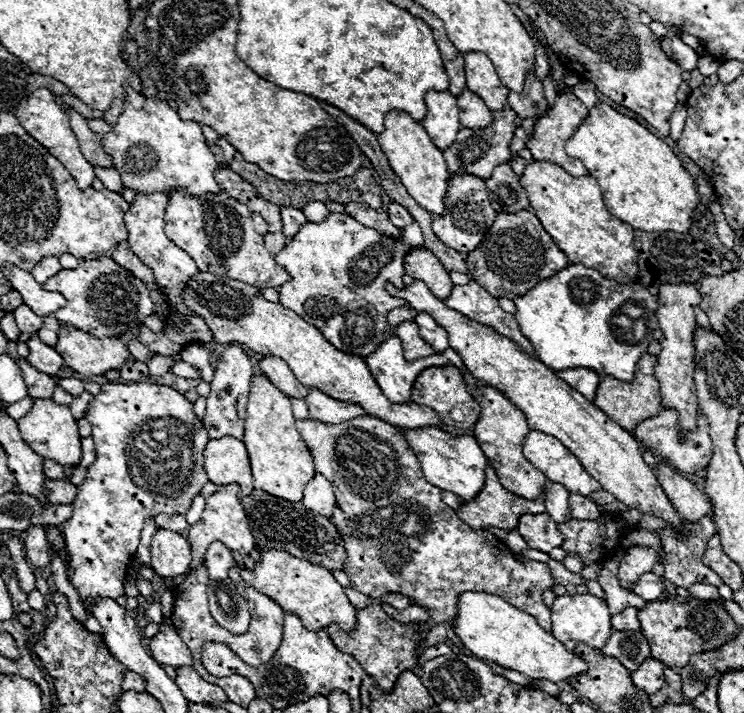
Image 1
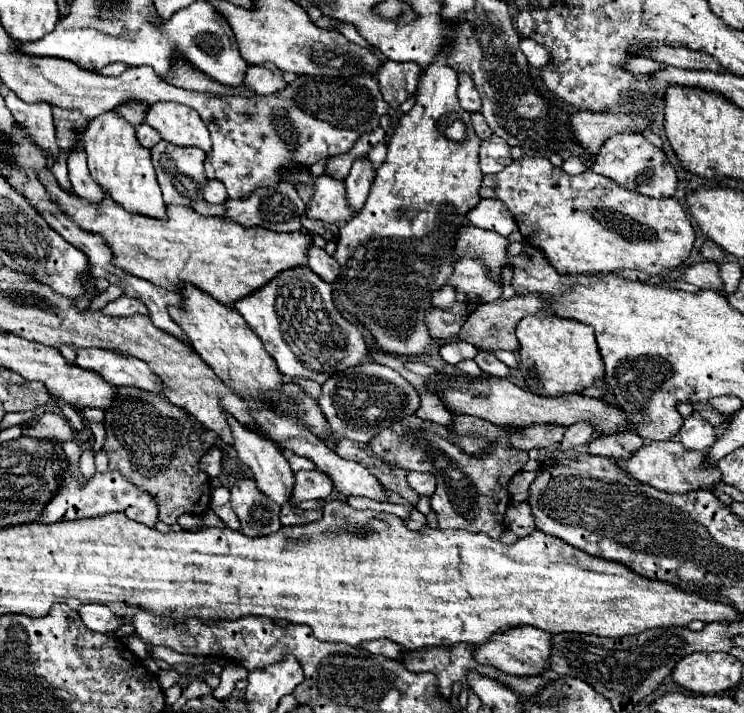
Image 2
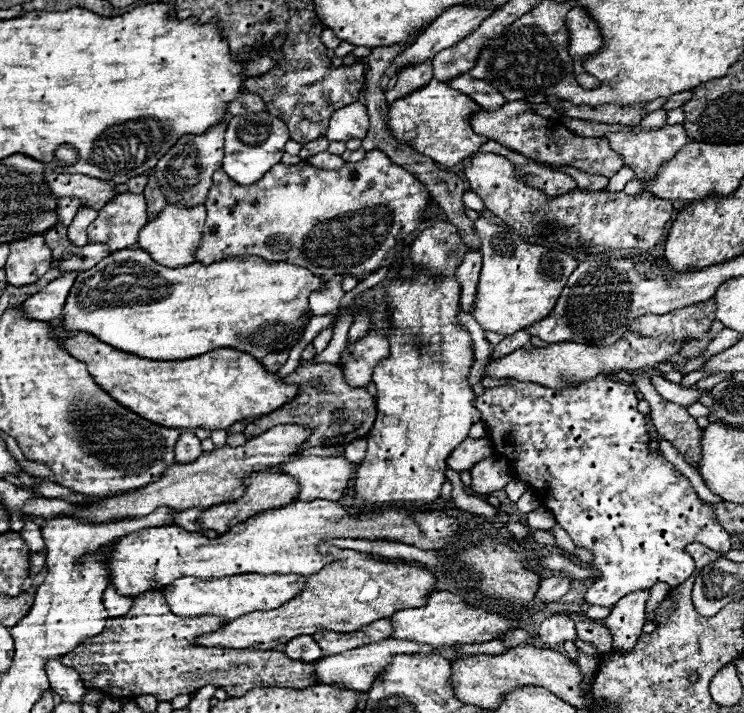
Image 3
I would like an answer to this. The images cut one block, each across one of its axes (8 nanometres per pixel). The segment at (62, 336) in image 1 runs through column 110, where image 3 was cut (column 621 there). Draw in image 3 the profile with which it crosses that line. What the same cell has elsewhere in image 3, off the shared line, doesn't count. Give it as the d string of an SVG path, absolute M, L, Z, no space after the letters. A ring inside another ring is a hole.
M626 332L612 346L586 346L578 342L560 342L560 344L550 344L546 348L534 348L534 350L520 348L496 362L486 364L484 372L488 372L492 378L514 378L520 382L534 382L550 388L562 388L570 382L582 382L598 374L614 374L618 370L634 372L648 366L654 368L660 362L668 362L668 358L674 356L682 346L684 342L658 342L658 340L642 338L634 332Z

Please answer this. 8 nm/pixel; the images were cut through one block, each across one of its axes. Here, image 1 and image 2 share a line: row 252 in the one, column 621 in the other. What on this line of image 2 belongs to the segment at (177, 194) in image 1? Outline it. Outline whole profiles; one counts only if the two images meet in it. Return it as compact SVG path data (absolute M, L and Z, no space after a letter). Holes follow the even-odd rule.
M518 158L514 160L510 166L506 166L502 172L498 174L490 174L490 176L484 176L484 182L482 182L482 188L480 188L480 196L482 198L498 198L502 200L508 210L512 212L512 216L516 218L516 224L524 236L524 240L528 240L528 244L532 244L534 248L538 250L544 250L546 258L550 260L550 264L560 272L560 274L588 274L588 272L616 272L616 270L640 270L640 272L646 272L648 276L666 276L668 272L680 268L684 264L684 260L690 256L690 250L694 246L694 228L688 220L688 216L684 214L682 206L674 200L674 198L664 198L664 200L656 200L656 198L648 198L648 196L640 196L638 192L628 192L626 188L620 188L618 184L612 184L606 176L600 176L592 170L586 170L578 176L568 176L562 168L554 168L550 164L548 158Z

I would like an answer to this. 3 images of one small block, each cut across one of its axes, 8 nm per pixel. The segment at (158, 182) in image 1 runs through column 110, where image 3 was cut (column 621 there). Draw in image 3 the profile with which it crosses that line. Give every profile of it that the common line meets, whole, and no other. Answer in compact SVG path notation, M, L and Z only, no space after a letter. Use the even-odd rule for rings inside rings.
M682 124L650 128L650 130L630 126L628 132L608 132L604 138L610 142L610 148L614 148L616 154L622 156L624 166L630 166L634 170L634 178L638 180L650 180L652 176L656 176L660 166L666 164L672 156L676 156L676 152L688 142L688 136Z

